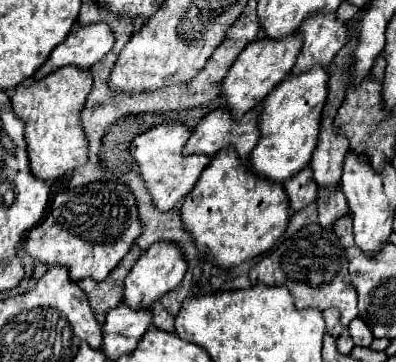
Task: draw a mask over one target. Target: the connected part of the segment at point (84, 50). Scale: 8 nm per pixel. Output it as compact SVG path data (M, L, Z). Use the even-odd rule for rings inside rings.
M94 23L86 27L76 27L68 37L56 45L46 63L32 75L32 79L44 79L52 71L74 65L78 69L90 69L100 61L114 45L114 35L106 23Z

